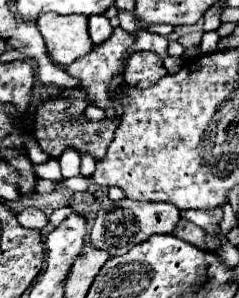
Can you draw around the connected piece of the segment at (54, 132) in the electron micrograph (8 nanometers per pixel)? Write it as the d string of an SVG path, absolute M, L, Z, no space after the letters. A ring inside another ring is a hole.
M61 97L55 99L47 99L37 107L37 115L35 115L35 139L41 145L41 149L49 155L49 157L59 157L67 147L75 147L77 151L87 151L91 155L95 155L95 159L101 159L109 147L109 143L113 141L113 131L117 127L115 121L111 119L103 119L99 123L91 123L87 121L83 115L77 121L71 121L65 115L65 105L67 101Z

